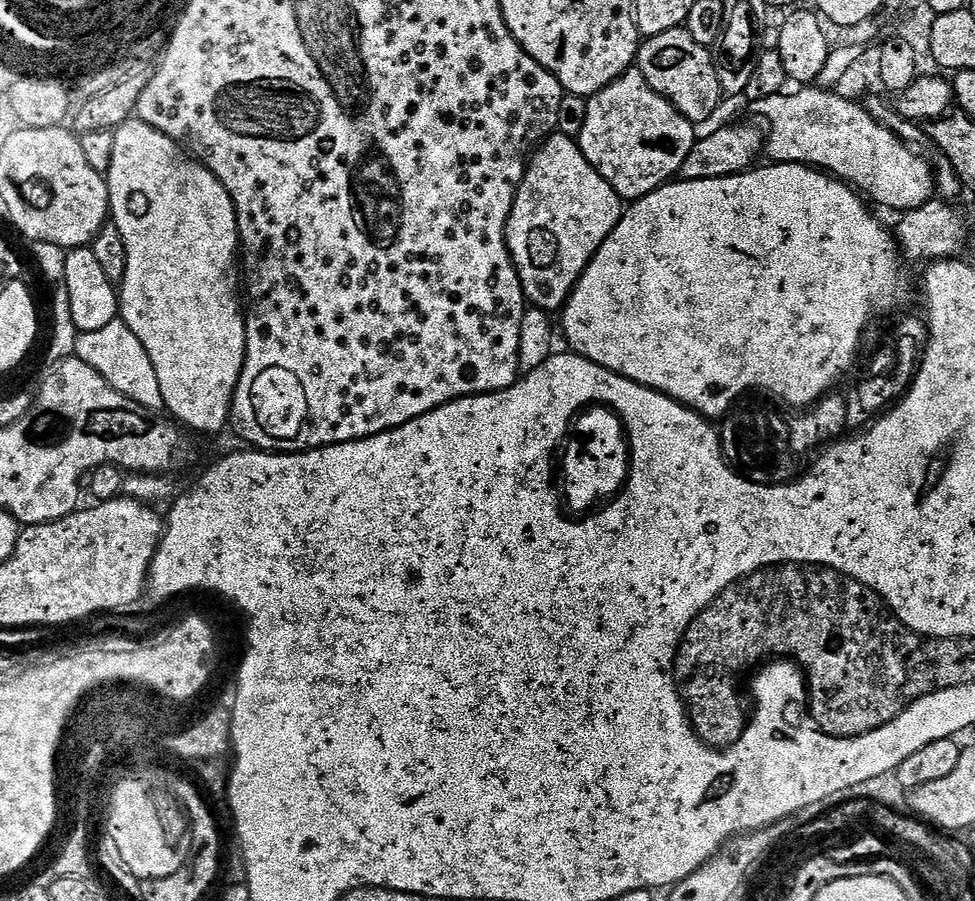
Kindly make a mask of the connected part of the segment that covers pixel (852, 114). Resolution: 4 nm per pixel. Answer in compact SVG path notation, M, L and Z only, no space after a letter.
M804 86L796 91L800 92L792 92L789 96L786 96L787 94L779 94L768 97L765 100L760 100L754 104L754 110L756 110L757 114L768 123L768 128L766 127L766 156L769 156L767 158L769 161L777 164L807 164L817 170L823 170L855 186L865 197L871 198L871 196L873 196L882 207L893 208L896 214L903 214L910 210L914 210L937 195L936 173L933 165L930 162L928 165L927 158L919 156L919 154L916 153L919 151L917 151L913 145L908 144L902 138L898 138L898 134L894 134L886 126L882 126L879 120L876 120L870 115L867 107L865 107L863 103L847 100L846 98L840 97L834 90L819 88L817 86Z

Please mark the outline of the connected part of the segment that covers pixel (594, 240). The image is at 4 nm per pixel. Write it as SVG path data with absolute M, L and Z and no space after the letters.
M549 136L529 159L506 230L508 253L520 276L525 301L549 314L559 313L621 215L619 194L590 166L579 143L571 136Z

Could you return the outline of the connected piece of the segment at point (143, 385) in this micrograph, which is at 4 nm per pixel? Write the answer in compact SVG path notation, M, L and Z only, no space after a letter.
M117 318L110 322L110 326L102 326L102 330L81 332L76 338L74 353L86 366L94 366L114 390L126 394L143 408L148 408L154 413L159 413L164 408L162 390L158 386L158 374L154 374L154 362L150 362L150 354L146 354L146 346L138 342L138 334L130 330L123 320Z

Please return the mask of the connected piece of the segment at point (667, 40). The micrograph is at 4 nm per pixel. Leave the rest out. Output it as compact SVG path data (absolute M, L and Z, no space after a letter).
M687 27L647 37L640 46L638 67L652 89L669 100L692 124L703 126L719 110L722 93L716 57L709 48L690 38Z

